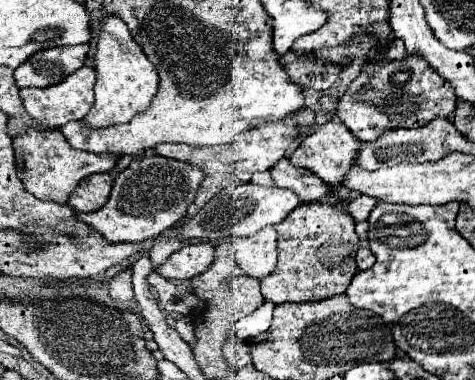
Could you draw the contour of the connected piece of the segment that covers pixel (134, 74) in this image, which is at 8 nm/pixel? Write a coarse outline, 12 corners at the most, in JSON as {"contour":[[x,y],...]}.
{"contour":[[116,16],[100,20],[90,128],[128,122],[156,68]]}

